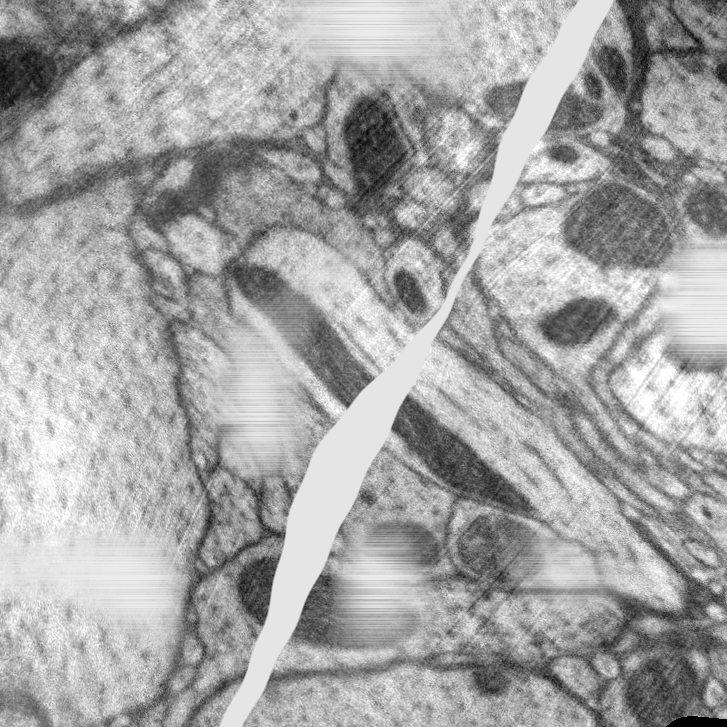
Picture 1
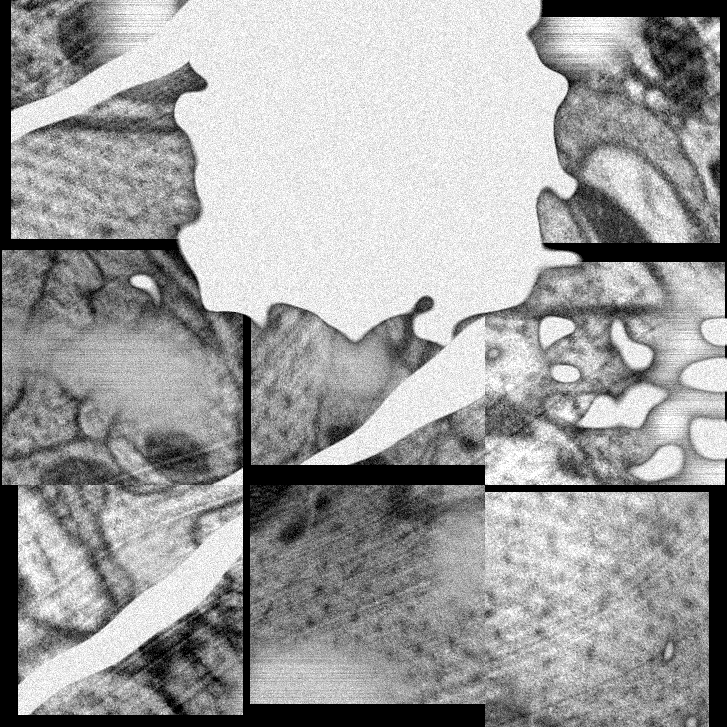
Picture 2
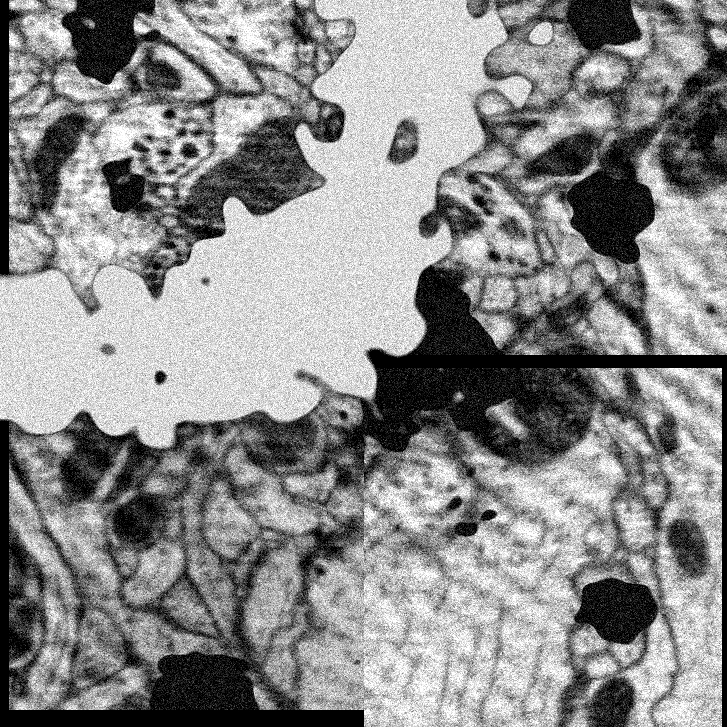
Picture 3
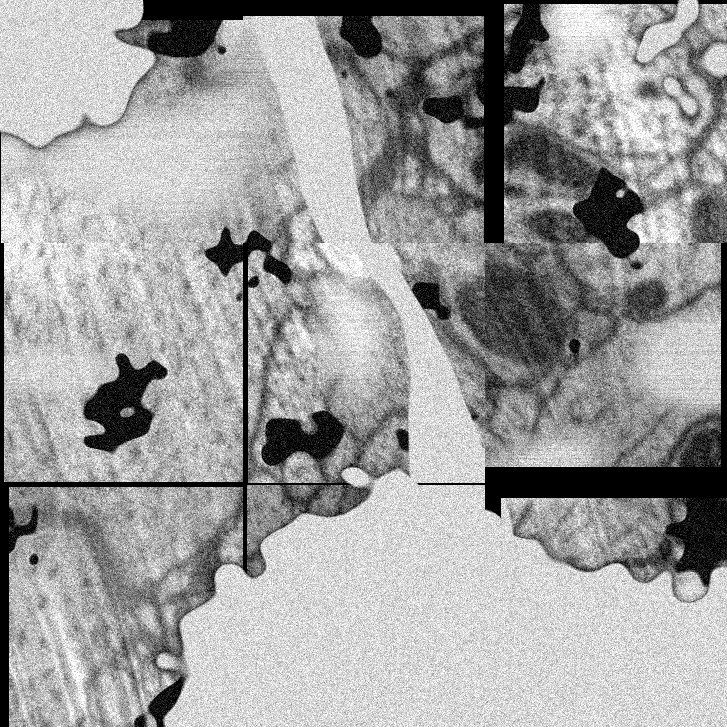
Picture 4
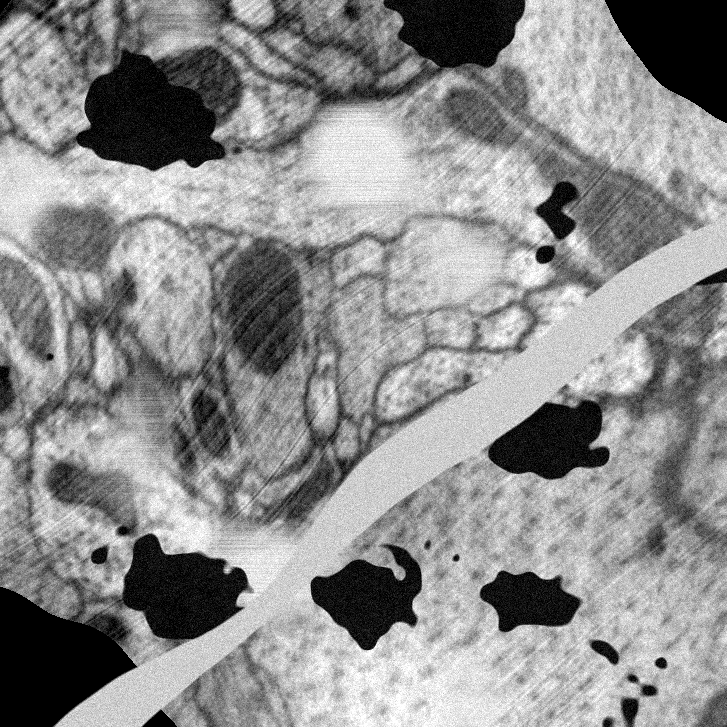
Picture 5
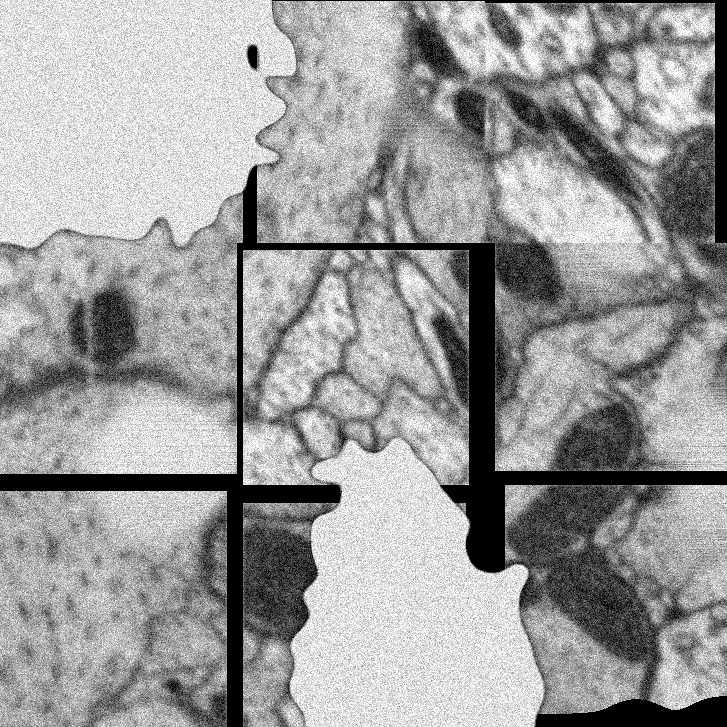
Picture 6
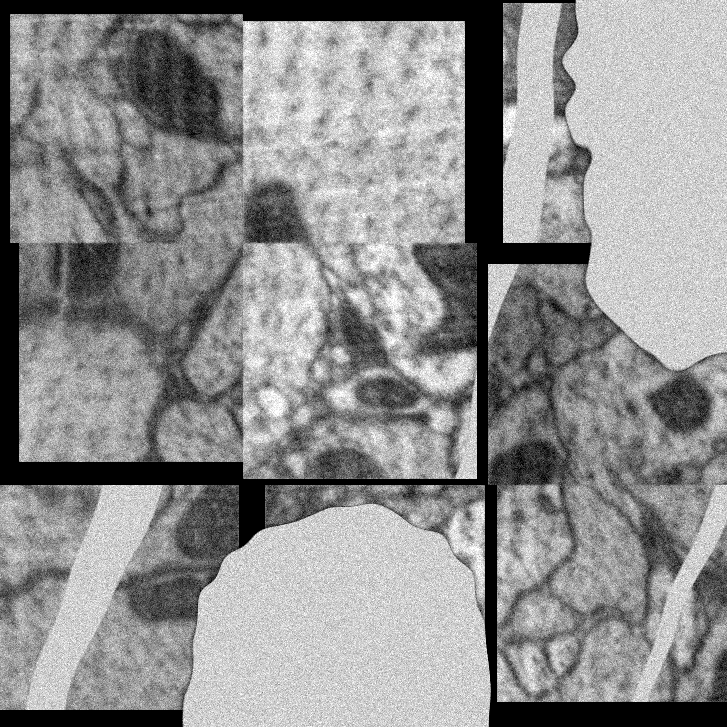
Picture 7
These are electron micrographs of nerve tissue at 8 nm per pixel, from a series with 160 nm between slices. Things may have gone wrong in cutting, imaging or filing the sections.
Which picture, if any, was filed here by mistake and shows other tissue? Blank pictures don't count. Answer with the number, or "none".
3

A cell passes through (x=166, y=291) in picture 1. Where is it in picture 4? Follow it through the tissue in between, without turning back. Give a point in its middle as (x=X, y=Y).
(x=303, y=259)

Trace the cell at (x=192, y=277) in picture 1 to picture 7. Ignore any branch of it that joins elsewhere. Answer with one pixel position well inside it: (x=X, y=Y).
(x=611, y=566)

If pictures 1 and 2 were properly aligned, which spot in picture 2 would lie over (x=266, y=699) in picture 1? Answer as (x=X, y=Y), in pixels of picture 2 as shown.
(x=66, y=145)

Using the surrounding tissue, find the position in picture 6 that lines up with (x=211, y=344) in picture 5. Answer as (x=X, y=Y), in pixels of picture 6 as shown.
(x=513, y=186)

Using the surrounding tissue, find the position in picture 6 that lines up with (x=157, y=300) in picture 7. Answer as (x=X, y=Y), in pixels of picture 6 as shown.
(x=202, y=327)

